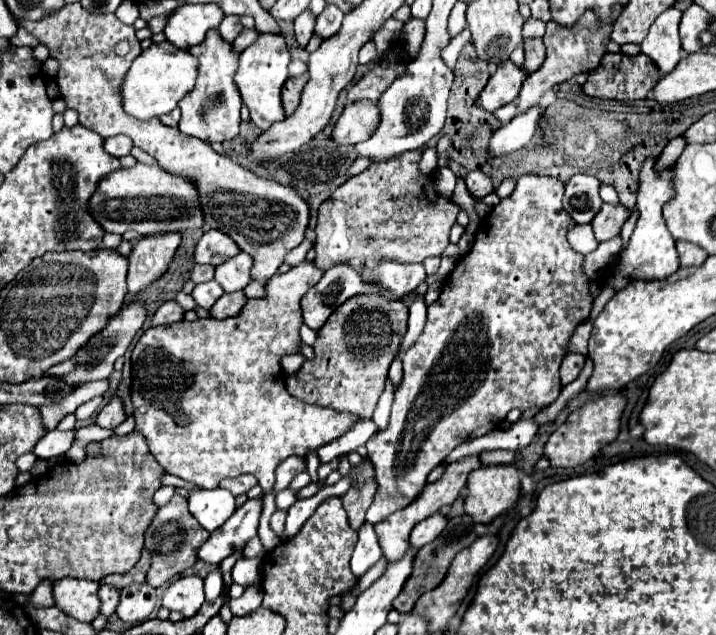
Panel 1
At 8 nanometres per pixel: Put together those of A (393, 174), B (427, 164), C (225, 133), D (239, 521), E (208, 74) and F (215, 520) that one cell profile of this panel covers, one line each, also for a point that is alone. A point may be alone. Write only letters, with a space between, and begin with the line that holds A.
A
B
C E
D
F

